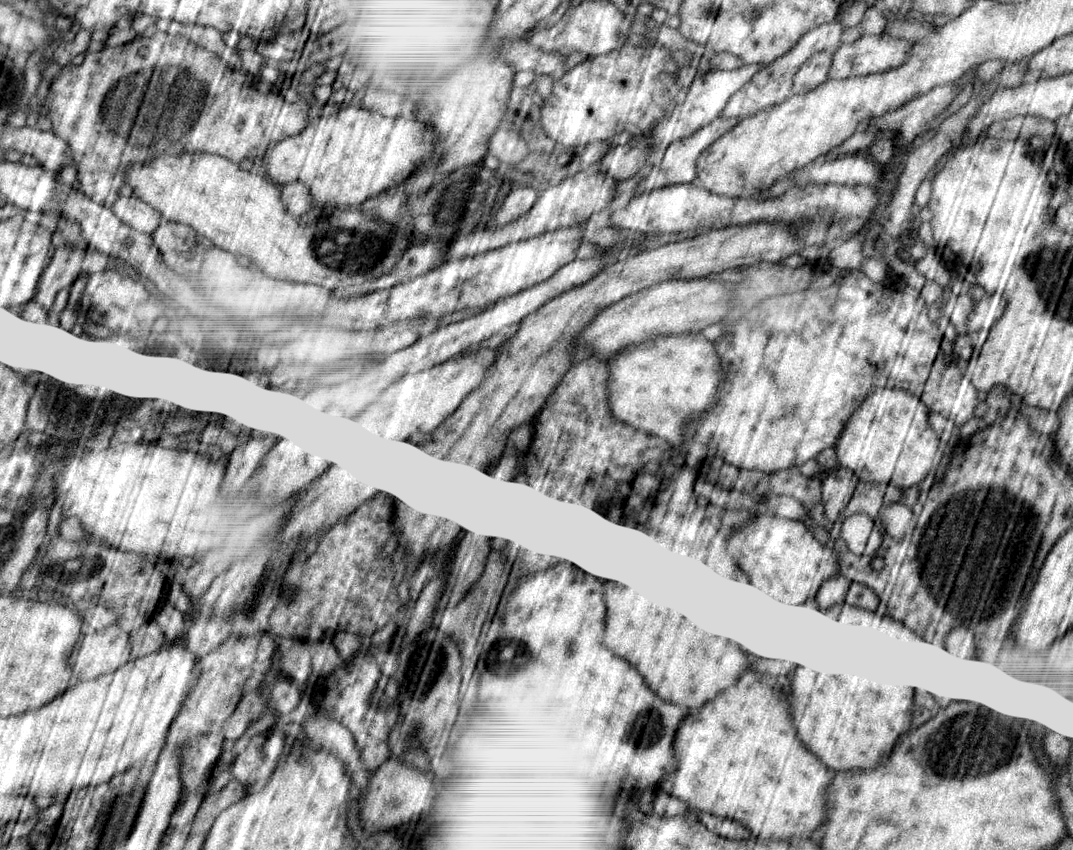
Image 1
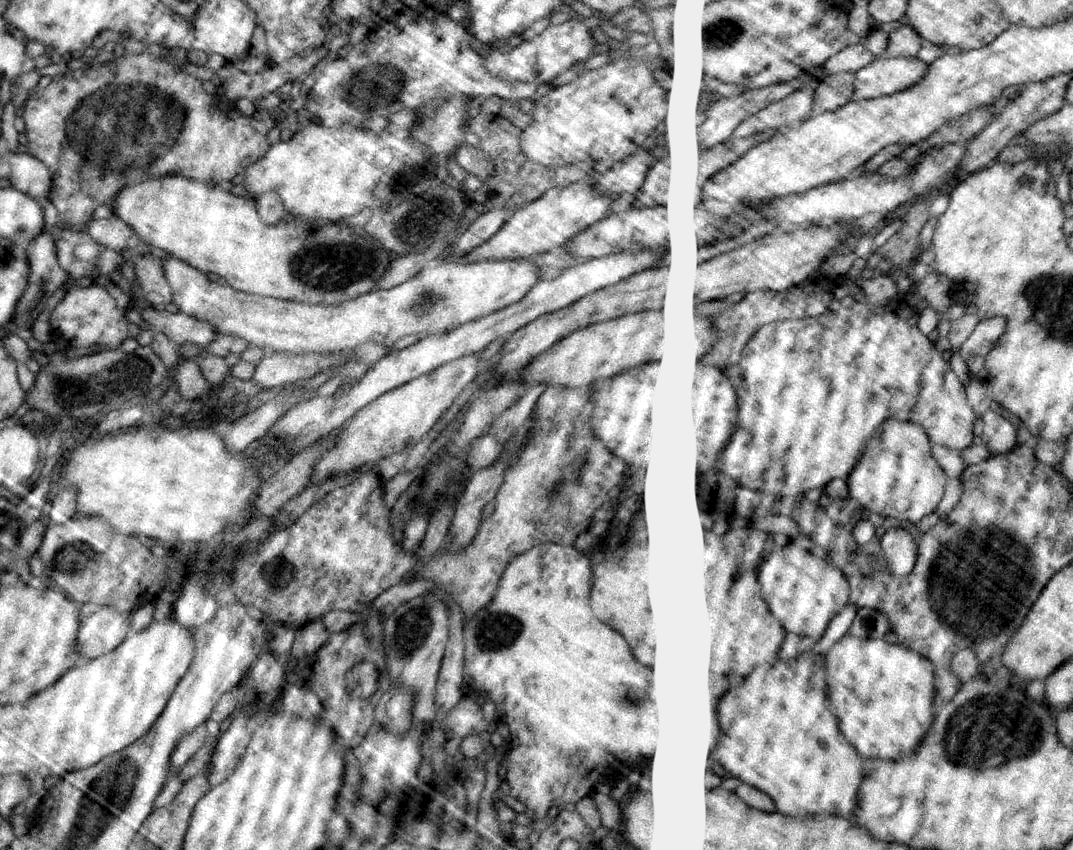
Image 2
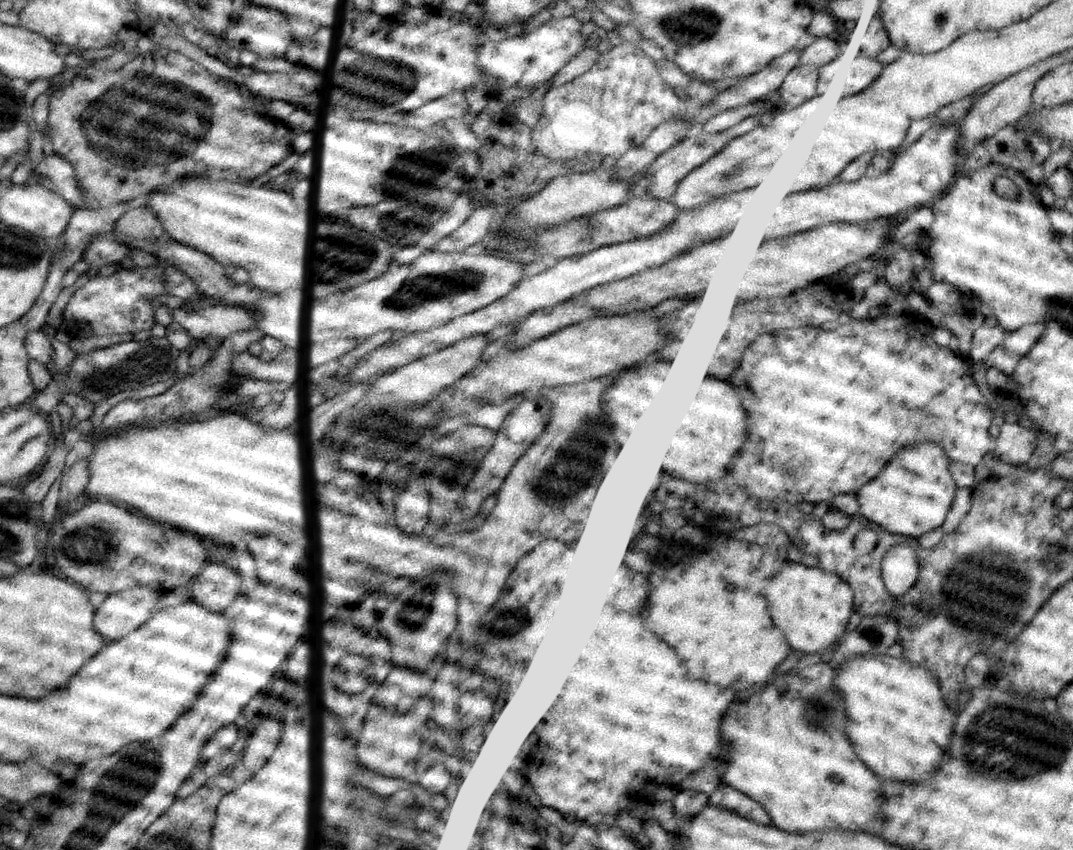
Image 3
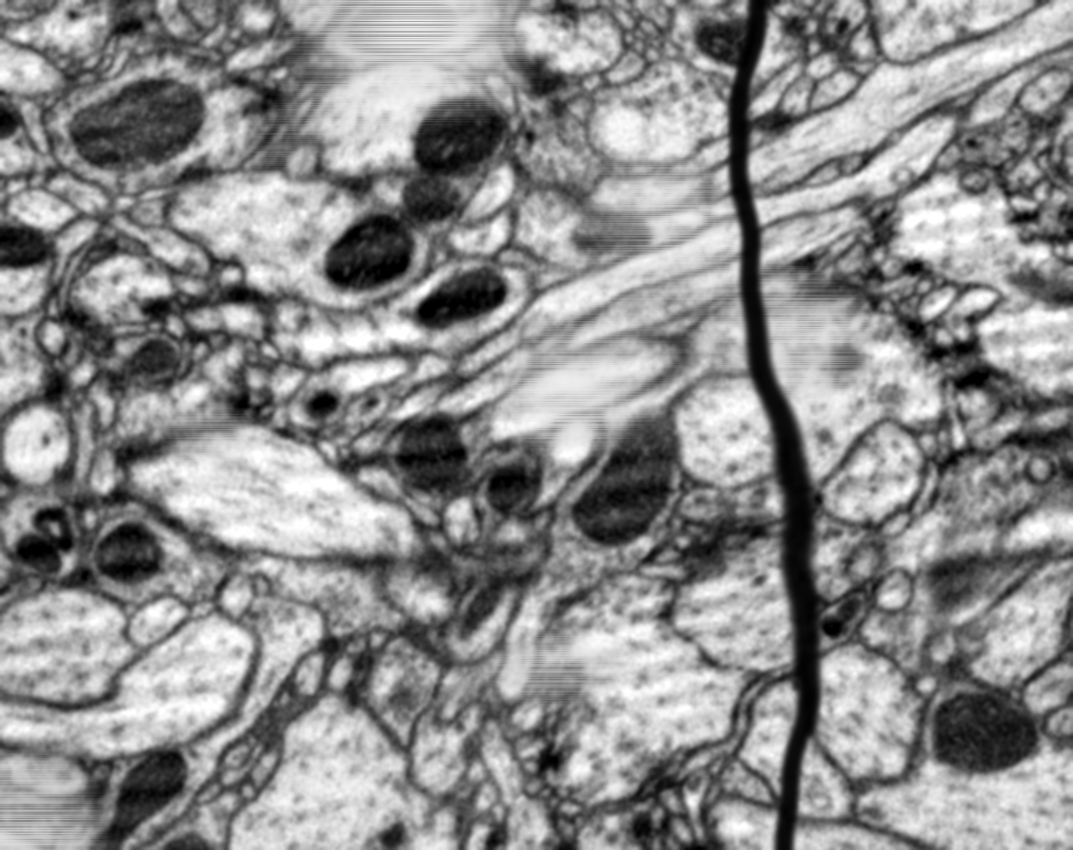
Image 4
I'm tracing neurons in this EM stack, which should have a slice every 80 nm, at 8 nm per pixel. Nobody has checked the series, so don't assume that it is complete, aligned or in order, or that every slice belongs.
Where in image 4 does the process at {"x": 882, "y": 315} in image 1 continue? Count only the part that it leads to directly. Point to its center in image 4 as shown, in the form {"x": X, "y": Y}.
{"x": 791, "y": 393}

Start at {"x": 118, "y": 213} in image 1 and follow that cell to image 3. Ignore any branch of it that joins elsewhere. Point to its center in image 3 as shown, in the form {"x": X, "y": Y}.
{"x": 140, "y": 224}

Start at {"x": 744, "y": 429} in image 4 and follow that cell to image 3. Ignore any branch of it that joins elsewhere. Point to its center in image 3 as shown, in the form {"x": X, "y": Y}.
{"x": 690, "y": 424}

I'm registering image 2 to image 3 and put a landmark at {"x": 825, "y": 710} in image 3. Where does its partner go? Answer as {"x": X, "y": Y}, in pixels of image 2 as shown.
{"x": 823, "y": 699}

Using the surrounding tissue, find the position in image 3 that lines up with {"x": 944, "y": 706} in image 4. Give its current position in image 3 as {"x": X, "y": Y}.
{"x": 982, "y": 720}

